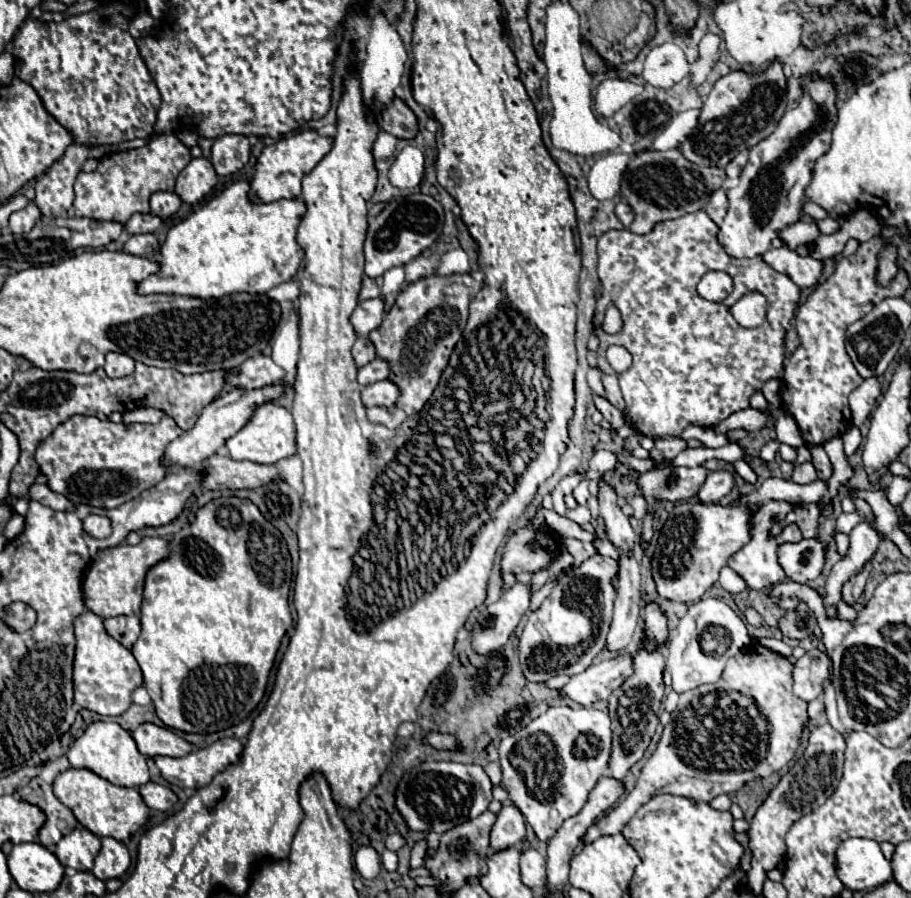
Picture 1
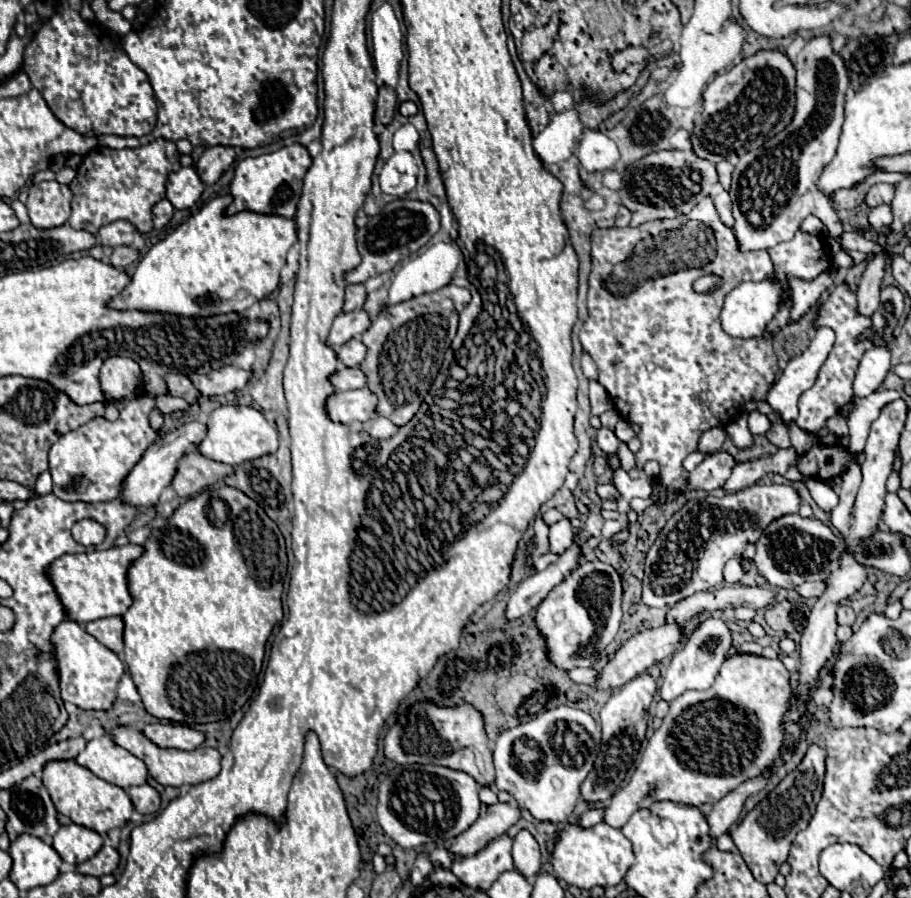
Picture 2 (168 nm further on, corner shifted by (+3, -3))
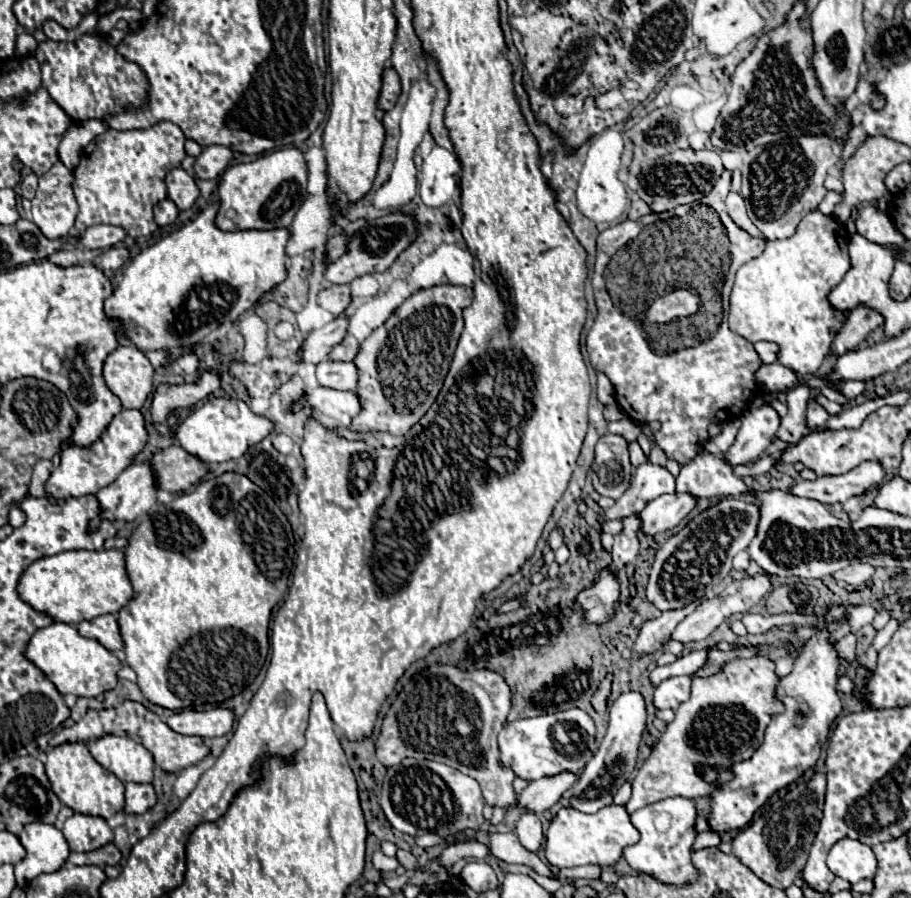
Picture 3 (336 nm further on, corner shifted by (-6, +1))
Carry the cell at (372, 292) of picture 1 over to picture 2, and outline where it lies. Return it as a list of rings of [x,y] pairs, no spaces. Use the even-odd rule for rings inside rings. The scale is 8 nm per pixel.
[[[347,284],[345,286],[345,304],[343,312],[351,312],[361,308],[365,302],[365,286],[363,284]]]

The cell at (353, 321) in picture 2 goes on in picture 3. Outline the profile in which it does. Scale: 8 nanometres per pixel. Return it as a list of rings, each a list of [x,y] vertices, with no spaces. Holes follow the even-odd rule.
[[[338,316],[326,326],[310,332],[310,336],[304,340],[304,346],[302,346],[302,358],[314,364],[322,362],[330,354],[330,348],[338,346],[346,334],[348,334],[348,318]]]

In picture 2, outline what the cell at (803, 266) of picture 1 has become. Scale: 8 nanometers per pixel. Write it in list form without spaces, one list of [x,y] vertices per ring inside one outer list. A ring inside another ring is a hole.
[[[825,272],[825,276],[819,276],[817,280],[811,280],[811,282],[805,282],[805,280],[791,280],[789,282],[791,288],[793,288],[793,306],[791,306],[791,316],[787,320],[787,324],[793,324],[793,322],[799,322],[801,316],[805,316],[809,312],[809,308],[813,308],[819,300],[819,296],[831,288],[833,280],[831,280],[831,274]]]

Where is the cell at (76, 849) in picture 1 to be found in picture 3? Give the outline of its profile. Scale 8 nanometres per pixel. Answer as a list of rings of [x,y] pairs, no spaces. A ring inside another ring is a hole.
[[[74,814],[64,822],[62,834],[72,852],[92,852],[114,840],[114,832],[104,818]]]

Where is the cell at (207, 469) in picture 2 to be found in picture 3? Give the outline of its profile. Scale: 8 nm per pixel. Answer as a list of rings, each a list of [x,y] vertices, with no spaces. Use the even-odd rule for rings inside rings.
[[[180,444],[154,454],[152,466],[158,476],[158,486],[162,488],[156,492],[156,499],[162,504],[168,504],[171,496],[190,490],[210,472],[202,460],[190,456]]]

